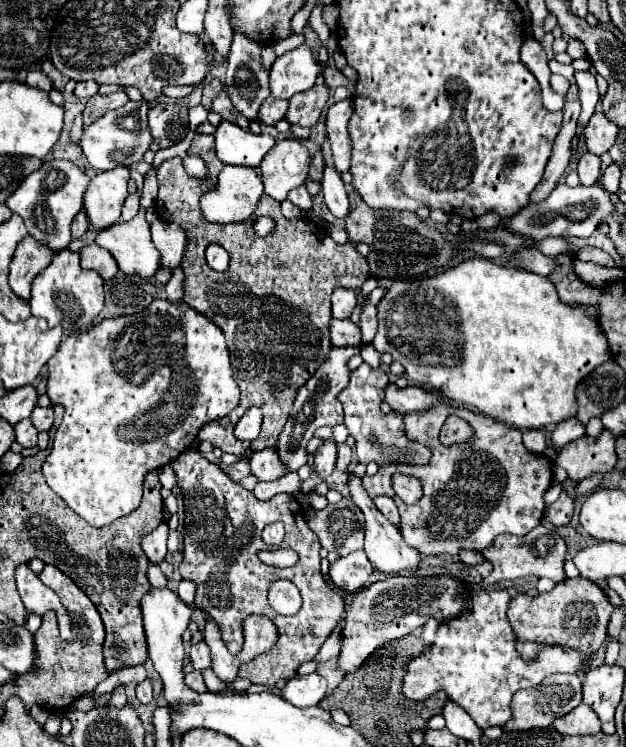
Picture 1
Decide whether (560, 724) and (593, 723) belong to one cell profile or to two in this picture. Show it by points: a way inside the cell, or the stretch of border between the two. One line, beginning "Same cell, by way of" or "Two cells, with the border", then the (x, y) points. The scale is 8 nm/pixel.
Same cell, by way of (576, 726)

